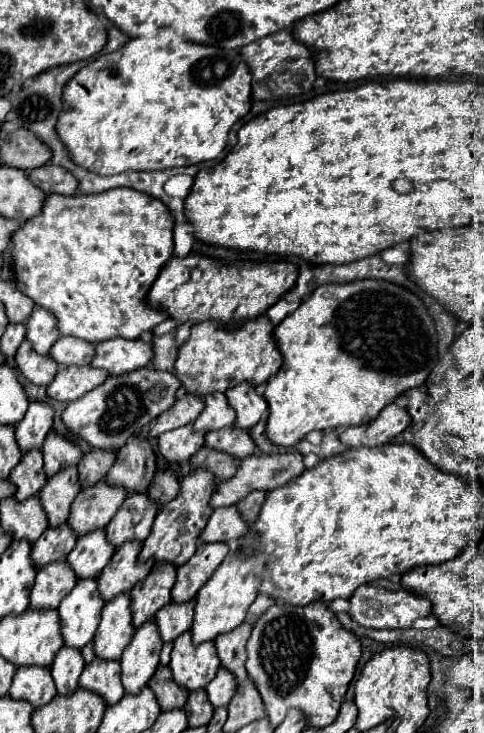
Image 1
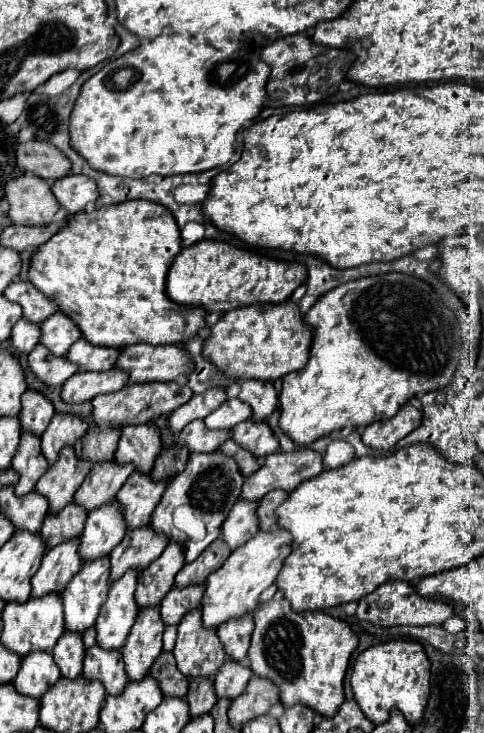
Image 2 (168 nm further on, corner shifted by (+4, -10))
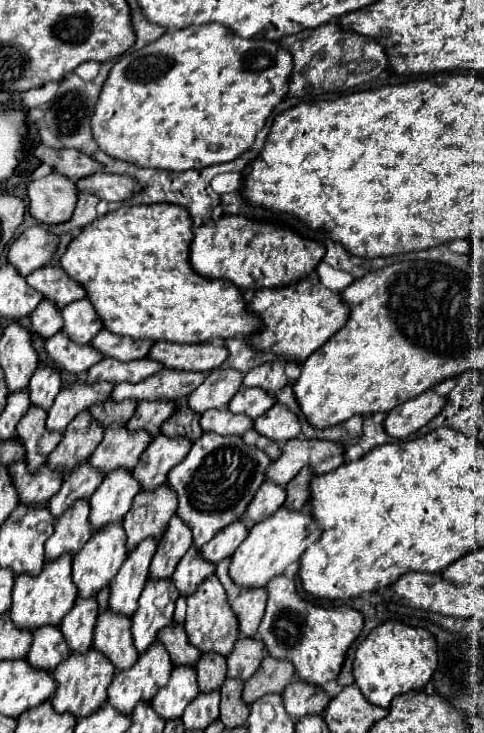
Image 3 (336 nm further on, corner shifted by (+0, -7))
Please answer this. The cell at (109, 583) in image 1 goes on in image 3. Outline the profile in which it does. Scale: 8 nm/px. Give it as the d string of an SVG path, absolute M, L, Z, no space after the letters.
M158 487L152 493L138 493L132 511L124 517L124 531L126 531L126 549L128 553L146 537L162 539L164 531L172 515L176 513L176 495L166 487Z

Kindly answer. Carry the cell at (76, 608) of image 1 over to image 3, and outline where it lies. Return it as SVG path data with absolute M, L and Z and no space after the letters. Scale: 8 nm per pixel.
M108 525L104 531L94 533L92 539L82 547L80 553L74 555L72 561L72 581L78 589L78 597L80 599L96 597L104 587L110 585L124 559L126 559L126 539L122 525Z

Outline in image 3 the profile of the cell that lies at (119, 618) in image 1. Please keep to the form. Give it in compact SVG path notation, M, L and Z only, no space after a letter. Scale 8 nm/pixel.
M144 539L122 563L118 575L110 583L110 599L108 609L132 617L138 609L138 597L146 585L148 579L148 567L152 561L152 555L156 551L158 541L156 539Z

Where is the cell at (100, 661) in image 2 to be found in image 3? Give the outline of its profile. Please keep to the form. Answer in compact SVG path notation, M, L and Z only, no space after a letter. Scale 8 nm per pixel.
M104 611L102 615L98 615L92 647L104 653L104 657L108 657L110 663L114 663L116 671L130 669L138 659L130 635L130 619L122 619L112 611Z

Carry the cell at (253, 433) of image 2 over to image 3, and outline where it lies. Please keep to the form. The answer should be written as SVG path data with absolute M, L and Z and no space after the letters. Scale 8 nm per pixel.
M276 403L264 415L254 419L254 431L282 445L288 439L300 435L300 423L294 413L290 413L284 405Z

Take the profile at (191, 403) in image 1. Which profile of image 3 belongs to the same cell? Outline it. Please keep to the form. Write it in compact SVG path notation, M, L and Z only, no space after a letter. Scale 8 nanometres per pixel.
M214 369L206 375L204 383L188 395L186 403L194 413L204 413L208 409L224 407L242 387L242 373L240 371L226 371Z

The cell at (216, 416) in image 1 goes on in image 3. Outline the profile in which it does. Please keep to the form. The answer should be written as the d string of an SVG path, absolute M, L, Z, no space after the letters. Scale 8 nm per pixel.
M242 387L232 397L232 401L226 405L226 409L232 411L232 413L242 413L242 415L248 415L250 419L256 419L276 403L276 399L274 397L270 399L270 397L272 395L268 395L262 389L246 389L246 387Z

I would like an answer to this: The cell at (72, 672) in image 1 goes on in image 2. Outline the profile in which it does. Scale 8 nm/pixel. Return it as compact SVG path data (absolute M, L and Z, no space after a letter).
M66 630L56 642L52 654L64 678L78 678L82 674L82 660L84 660L82 634Z

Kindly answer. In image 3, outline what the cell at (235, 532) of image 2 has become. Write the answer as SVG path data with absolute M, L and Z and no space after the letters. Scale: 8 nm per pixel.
M262 483L260 491L256 491L256 497L248 505L248 511L244 511L242 521L248 527L252 527L252 525L268 519L270 515L274 515L282 507L284 499L286 499L284 487L280 487L276 483Z

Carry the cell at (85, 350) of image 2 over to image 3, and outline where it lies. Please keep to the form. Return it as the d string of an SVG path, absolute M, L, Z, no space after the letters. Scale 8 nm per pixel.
M102 329L92 341L90 345L100 351L104 357L112 357L118 361L136 361L136 359L144 359L148 349L152 347L152 341L134 341L128 337L120 337L120 335L112 335L108 329Z

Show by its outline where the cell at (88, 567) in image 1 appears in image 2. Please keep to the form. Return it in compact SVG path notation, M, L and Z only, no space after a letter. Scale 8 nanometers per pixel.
M112 500L110 504L104 504L88 512L88 520L80 536L82 560L108 556L114 550L114 546L120 544L124 534L126 534L126 522L118 500Z

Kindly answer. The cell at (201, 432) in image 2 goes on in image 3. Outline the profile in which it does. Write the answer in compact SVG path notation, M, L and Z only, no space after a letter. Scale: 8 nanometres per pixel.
M208 409L202 413L200 425L206 433L216 435L244 435L252 429L252 419L246 415L234 415L228 409Z

